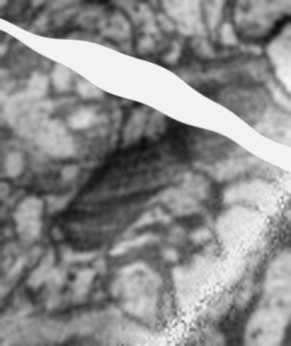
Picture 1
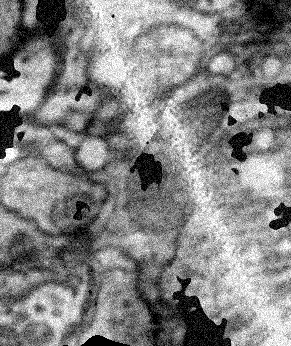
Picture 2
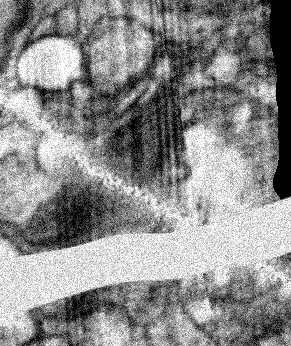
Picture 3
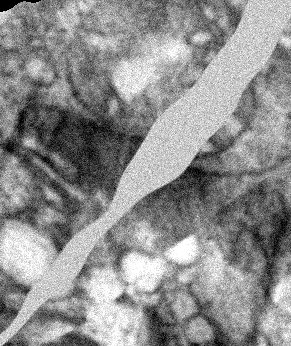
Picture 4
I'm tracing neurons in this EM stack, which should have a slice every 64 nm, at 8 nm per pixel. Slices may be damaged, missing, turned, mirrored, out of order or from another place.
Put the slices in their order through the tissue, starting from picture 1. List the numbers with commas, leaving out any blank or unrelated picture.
1, 3, 4, 2

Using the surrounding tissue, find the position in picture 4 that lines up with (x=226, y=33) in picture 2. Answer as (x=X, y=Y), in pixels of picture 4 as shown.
(x=0, y=141)

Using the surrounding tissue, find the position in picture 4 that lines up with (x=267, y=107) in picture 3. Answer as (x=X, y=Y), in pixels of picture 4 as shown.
(x=82, y=18)

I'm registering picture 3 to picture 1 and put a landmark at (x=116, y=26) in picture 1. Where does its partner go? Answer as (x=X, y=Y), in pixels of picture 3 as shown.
(x=191, y=339)

